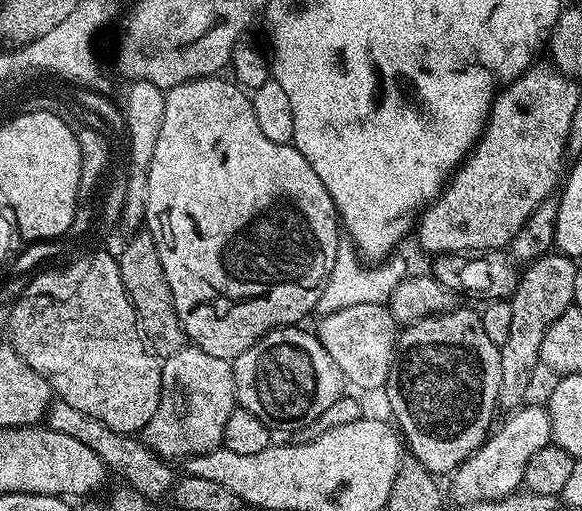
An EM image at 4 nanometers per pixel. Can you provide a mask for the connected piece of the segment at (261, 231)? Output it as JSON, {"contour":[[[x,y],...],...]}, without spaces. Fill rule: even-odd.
{"contour":[[[203,76],[201,80],[189,80],[165,93],[164,120],[147,172],[148,192],[144,224],[156,242],[160,266],[164,266],[164,278],[168,278],[176,314],[193,347],[204,350],[204,354],[213,354],[216,358],[233,362],[237,356],[244,354],[244,350],[248,350],[248,346],[255,344],[273,328],[297,325],[310,311],[313,313],[317,309],[320,294],[328,282],[328,274],[332,274],[332,262],[336,262],[340,221],[336,206],[332,202],[332,194],[324,190],[324,182],[320,182],[316,170],[308,166],[308,158],[304,158],[304,154],[300,154],[300,150],[296,150],[293,143],[281,144],[269,140],[256,123],[256,110],[252,110],[250,96],[229,79],[222,79],[218,76]]]}

